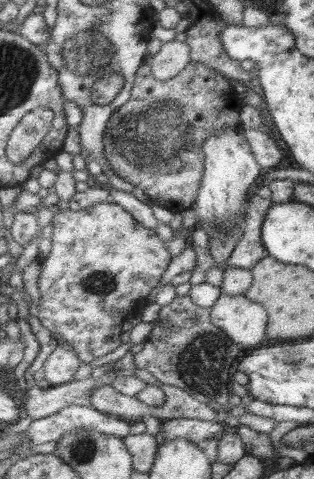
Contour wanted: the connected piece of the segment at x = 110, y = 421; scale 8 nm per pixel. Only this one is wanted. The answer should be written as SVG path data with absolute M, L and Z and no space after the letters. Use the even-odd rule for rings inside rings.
M70 405L51 415L33 420L21 436L20 448L35 447L59 441L65 432L91 428L101 433L124 438L129 435L133 421L101 413L93 406Z

